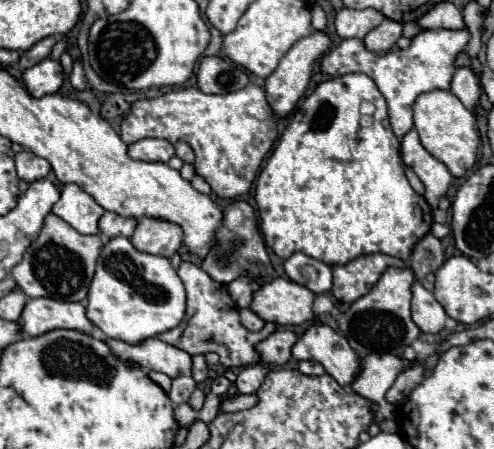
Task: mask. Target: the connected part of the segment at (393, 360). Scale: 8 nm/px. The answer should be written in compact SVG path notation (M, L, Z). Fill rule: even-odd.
M368 354L362 360L362 372L352 382L352 390L378 404L379 408L374 417L377 424L394 417L395 406L386 402L386 390L394 384L396 376L412 364L414 362L398 358L394 354Z

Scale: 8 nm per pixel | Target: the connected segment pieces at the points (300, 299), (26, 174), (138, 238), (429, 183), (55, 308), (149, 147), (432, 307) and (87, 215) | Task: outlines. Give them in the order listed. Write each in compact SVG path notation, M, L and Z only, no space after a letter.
M274 278L252 294L250 310L264 322L294 326L314 318L312 302L314 294L308 288L286 278Z
M24 150L16 154L16 170L18 170L18 178L30 184L30 182L46 178L50 172L50 164L48 160L32 154L30 150Z
M140 218L130 240L140 252L172 258L182 244L182 236L184 234L178 224L156 218Z
M410 130L402 138L400 152L402 152L404 166L408 166L422 180L422 184L426 186L424 198L428 200L428 204L432 208L438 208L440 198L446 194L446 190L452 182L452 176L450 176L448 168L424 150L424 146L418 140L416 130Z
M34 298L22 312L22 332L30 336L42 336L44 332L64 328L88 332L92 322L86 318L86 308L80 302L60 302L52 298Z
M144 138L130 146L130 156L144 162L168 162L174 156L174 146L168 140Z
M420 282L412 284L412 320L422 332L440 332L446 322L444 308L436 302L434 294L428 292Z
M66 184L52 212L80 234L98 234L98 220L104 214L104 208L76 184Z

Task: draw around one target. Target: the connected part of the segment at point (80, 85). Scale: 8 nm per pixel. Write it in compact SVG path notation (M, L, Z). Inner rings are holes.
M74 62L72 74L70 74L70 84L76 90L84 90L86 88L86 76L84 76L84 70L82 70L82 64L80 62Z

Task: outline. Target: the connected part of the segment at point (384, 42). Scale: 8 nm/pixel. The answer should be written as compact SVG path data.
M384 20L378 28L374 28L366 38L364 38L364 44L368 50L372 52L386 52L390 50L396 40L402 36L402 24L400 22L394 22L394 20Z

